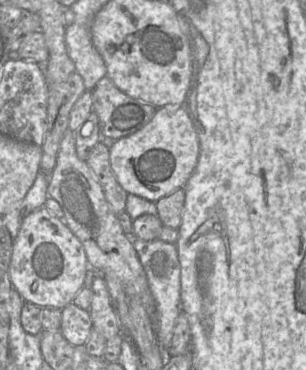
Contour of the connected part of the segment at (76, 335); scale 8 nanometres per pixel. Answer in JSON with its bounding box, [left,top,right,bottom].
[59,303,92,345]

